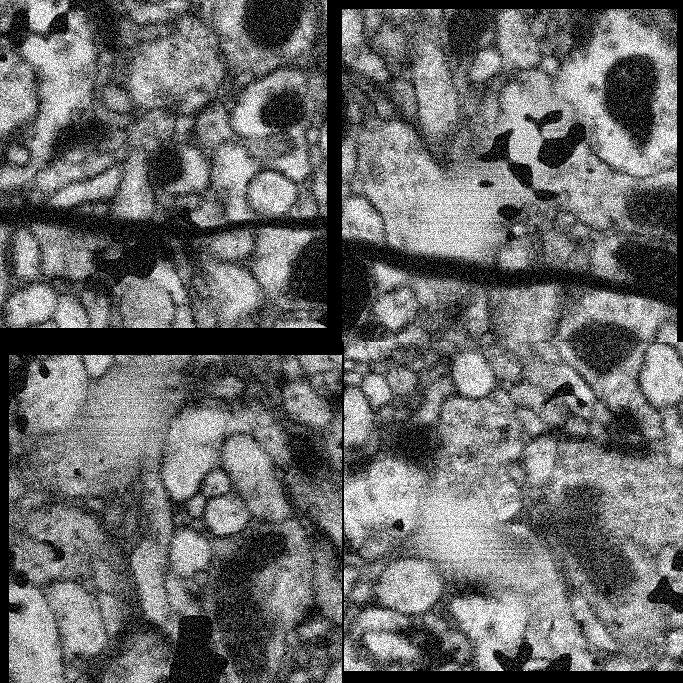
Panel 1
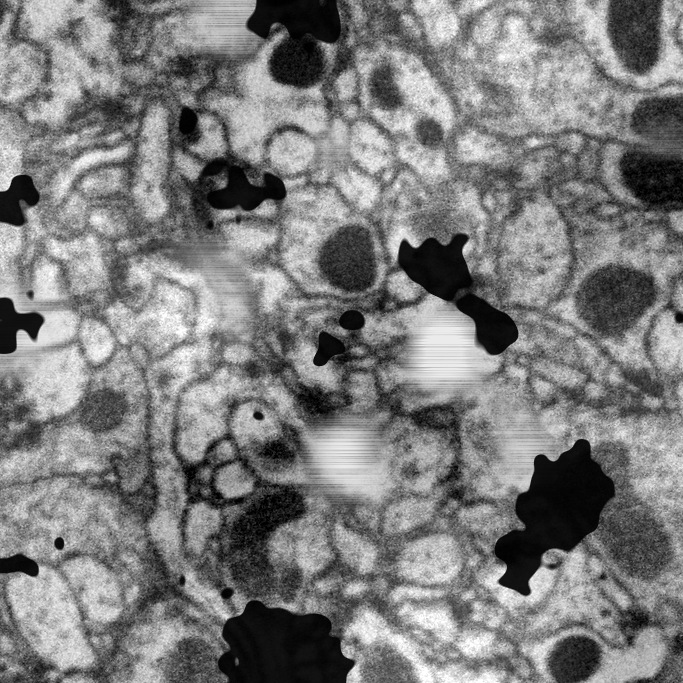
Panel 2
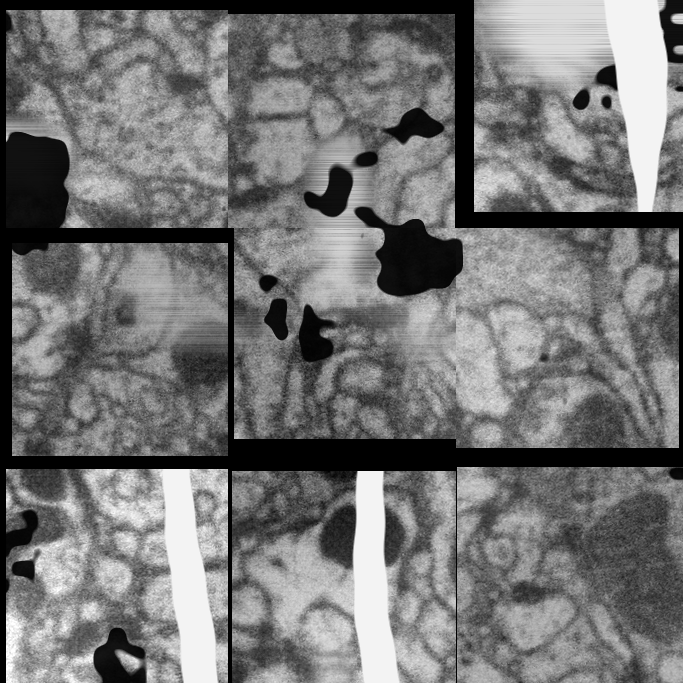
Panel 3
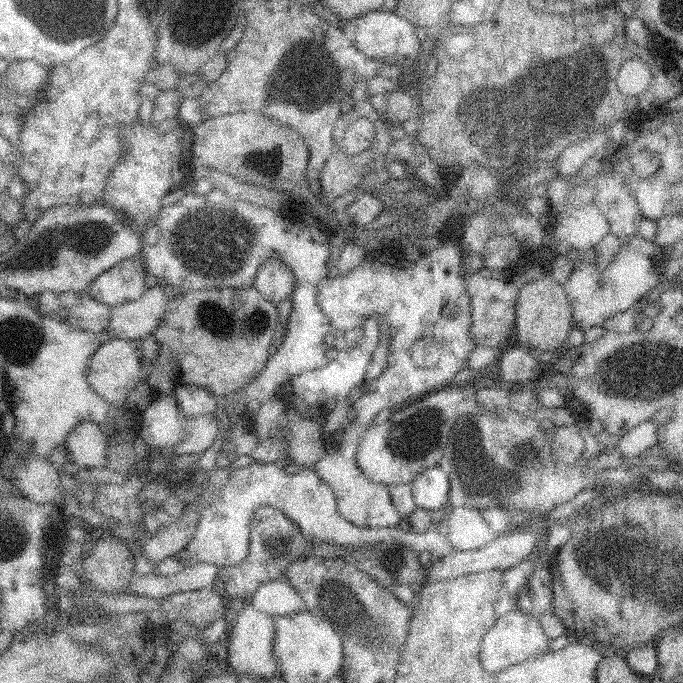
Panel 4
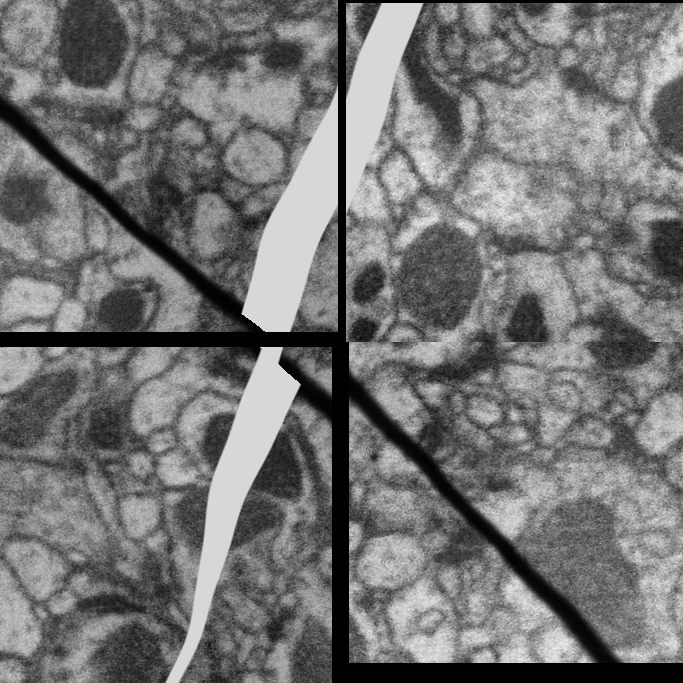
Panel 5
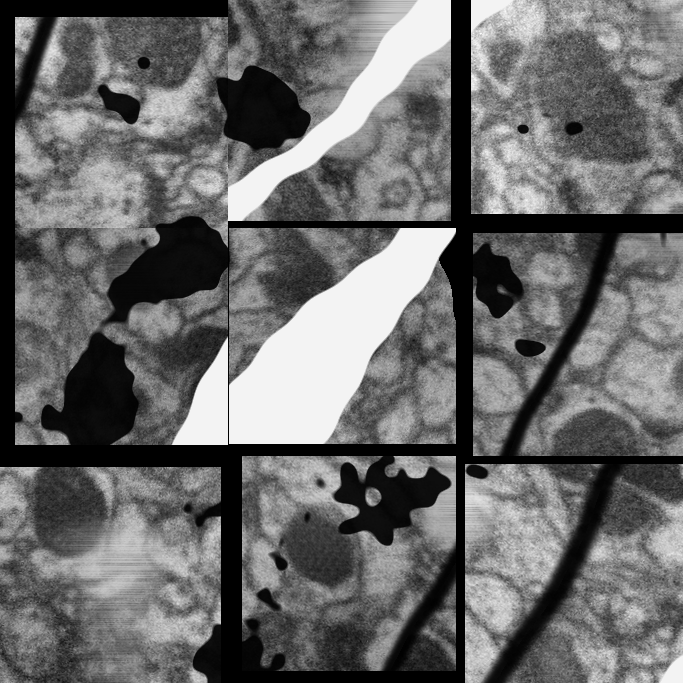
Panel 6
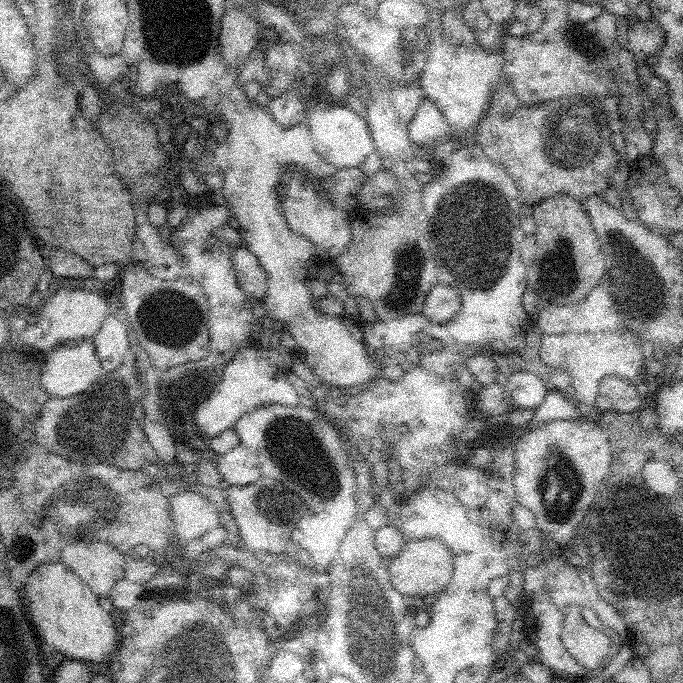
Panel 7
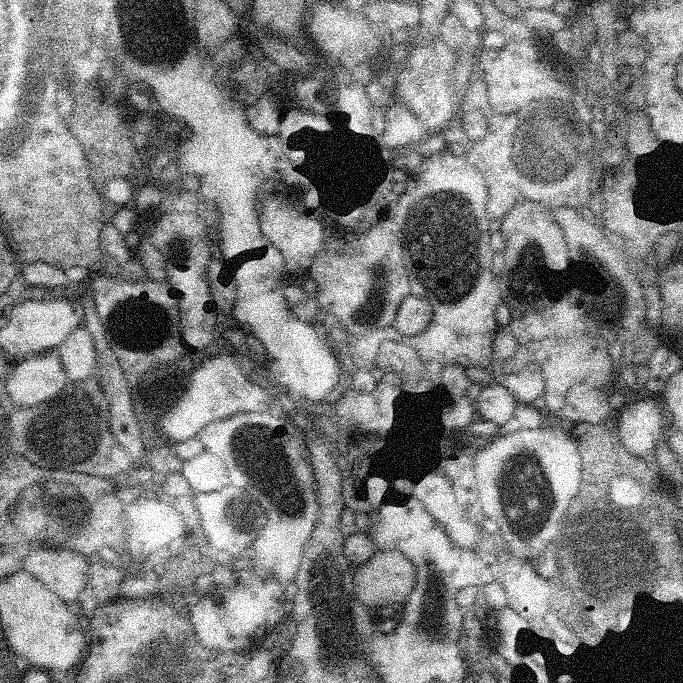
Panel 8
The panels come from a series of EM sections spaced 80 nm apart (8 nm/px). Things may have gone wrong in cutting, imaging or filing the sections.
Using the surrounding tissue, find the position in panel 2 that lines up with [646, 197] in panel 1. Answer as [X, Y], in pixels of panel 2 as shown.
[653, 111]

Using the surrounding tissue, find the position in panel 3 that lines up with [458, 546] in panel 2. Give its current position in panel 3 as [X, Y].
[475, 580]

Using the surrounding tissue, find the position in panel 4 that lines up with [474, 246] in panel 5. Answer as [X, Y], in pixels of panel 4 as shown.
[187, 208]

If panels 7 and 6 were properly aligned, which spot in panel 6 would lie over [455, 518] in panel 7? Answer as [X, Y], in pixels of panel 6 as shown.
[350, 65]

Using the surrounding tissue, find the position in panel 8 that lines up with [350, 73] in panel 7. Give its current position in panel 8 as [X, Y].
[323, 81]

